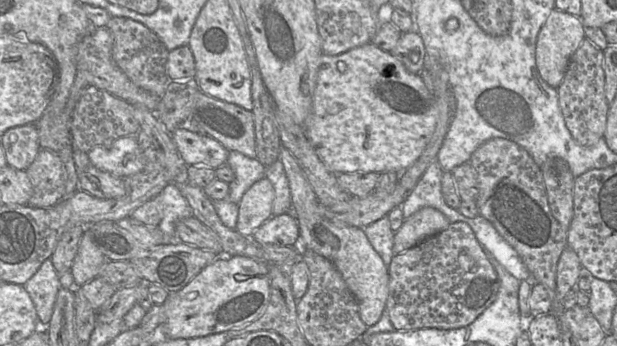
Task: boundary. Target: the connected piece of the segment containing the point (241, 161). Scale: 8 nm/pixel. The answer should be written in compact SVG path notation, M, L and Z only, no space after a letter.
M229 151L226 164L235 178L229 183L227 200L239 204L243 194L257 181L266 178L265 166L257 158L249 158L237 151Z

